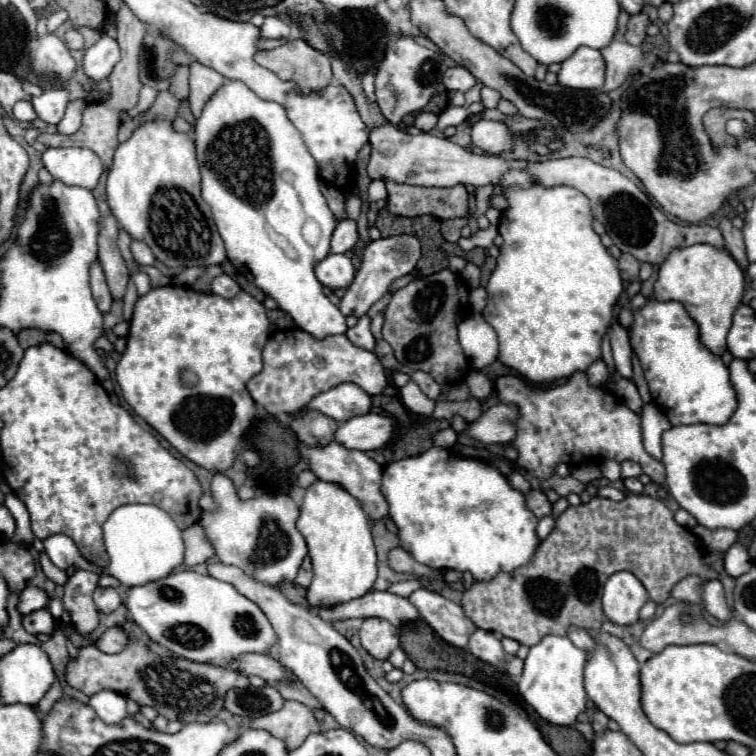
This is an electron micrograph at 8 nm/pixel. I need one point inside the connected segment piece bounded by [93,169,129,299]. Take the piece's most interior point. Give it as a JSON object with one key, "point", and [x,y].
{"point":[115,269]}

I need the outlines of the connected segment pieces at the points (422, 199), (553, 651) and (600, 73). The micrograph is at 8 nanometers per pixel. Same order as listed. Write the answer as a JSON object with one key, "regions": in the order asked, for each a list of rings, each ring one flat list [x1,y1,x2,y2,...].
{"regions":[[[385,181,389,191,389,211,403,217,433,215,437,219,455,219,469,213,469,195,465,185,455,187,409,187]],[[545,635,537,645,529,649,517,689,527,705,531,705,545,721,553,725,573,725,577,721,577,715,585,711,587,703,587,693,583,689,585,661,587,653,575,647,567,637]],[[579,47,561,63,559,83,577,89,601,89,605,81,605,61,599,49]]]}

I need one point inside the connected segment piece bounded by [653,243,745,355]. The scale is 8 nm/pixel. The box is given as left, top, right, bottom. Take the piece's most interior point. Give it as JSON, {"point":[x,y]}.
{"point":[708,281]}

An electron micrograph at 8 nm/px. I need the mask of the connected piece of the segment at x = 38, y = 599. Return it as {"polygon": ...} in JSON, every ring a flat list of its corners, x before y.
{"polygon":[[29,585,21,595,19,595,19,611,23,615,31,613,31,611,37,611,37,609,43,609,47,607,51,601,49,593,37,585]]}

